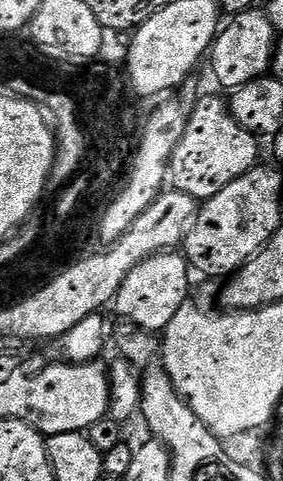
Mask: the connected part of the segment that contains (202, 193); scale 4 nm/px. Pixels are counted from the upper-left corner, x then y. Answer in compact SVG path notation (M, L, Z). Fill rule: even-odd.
M202 97L190 111L188 127L184 131L184 139L176 147L170 160L168 170L172 178L173 188L177 192L193 197L201 203L212 195L224 191L232 179L240 179L248 170L259 164L259 138L249 133L230 114L230 106L218 97Z

